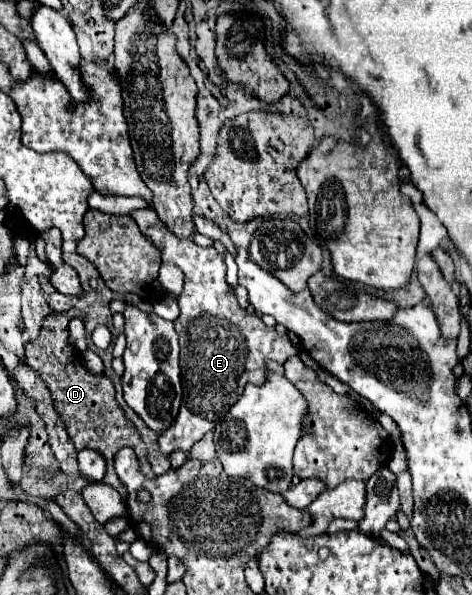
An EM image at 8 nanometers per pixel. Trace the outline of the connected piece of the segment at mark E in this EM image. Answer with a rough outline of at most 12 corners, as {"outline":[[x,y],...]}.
{"outline":[[133,210],[161,260],[183,270],[173,322],[183,400],[159,436],[189,450],[299,354],[247,314],[211,246]]}

